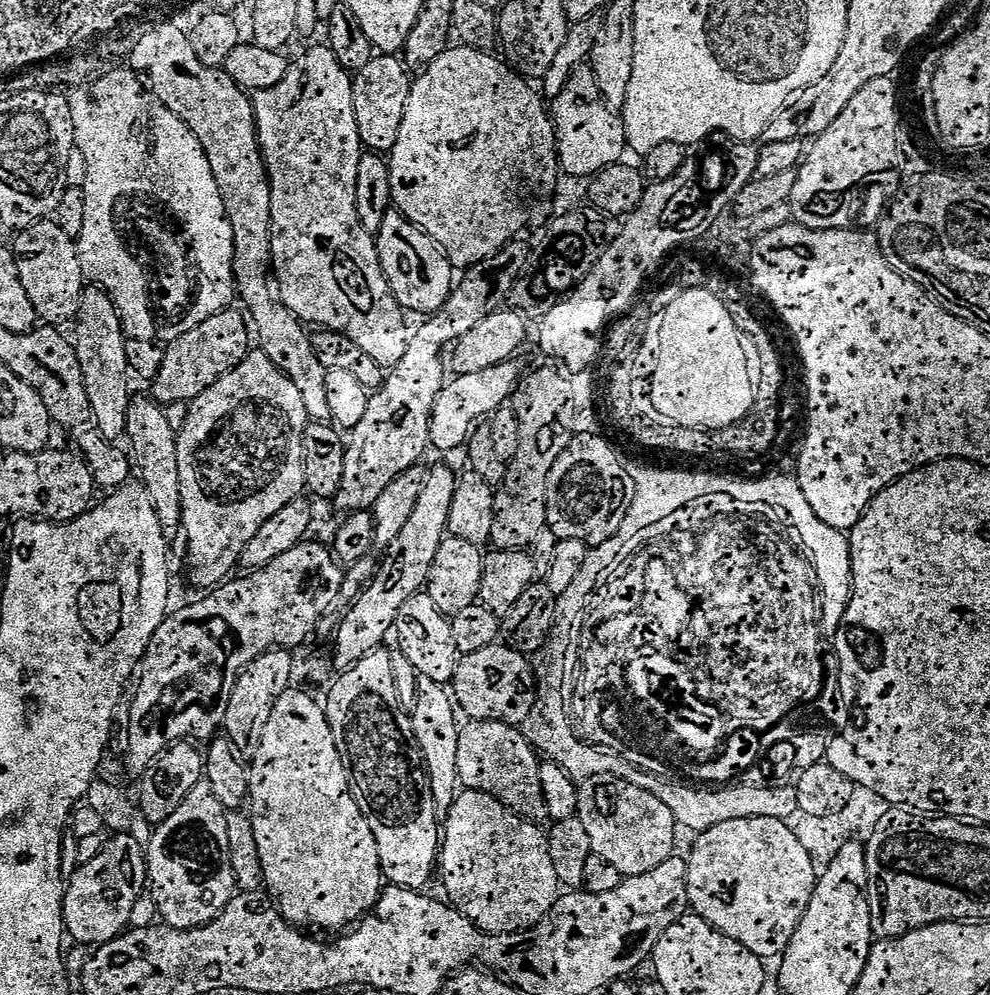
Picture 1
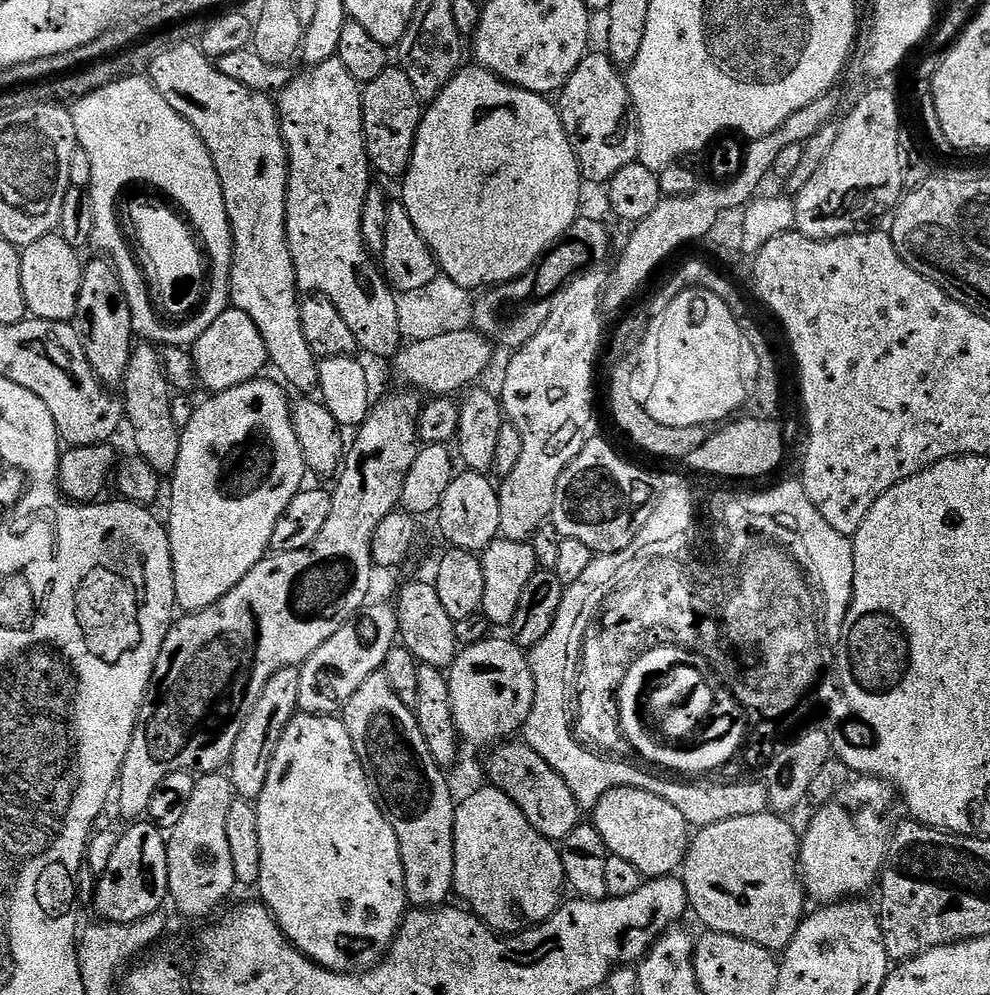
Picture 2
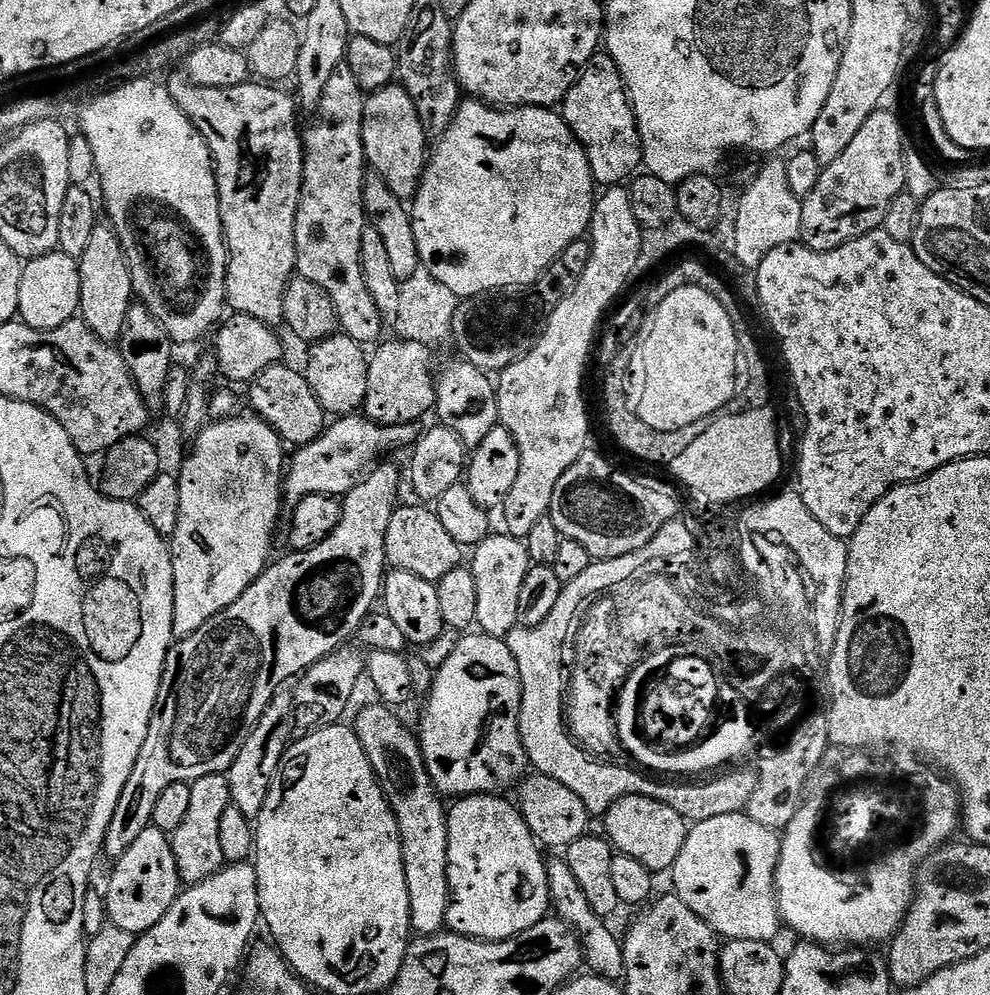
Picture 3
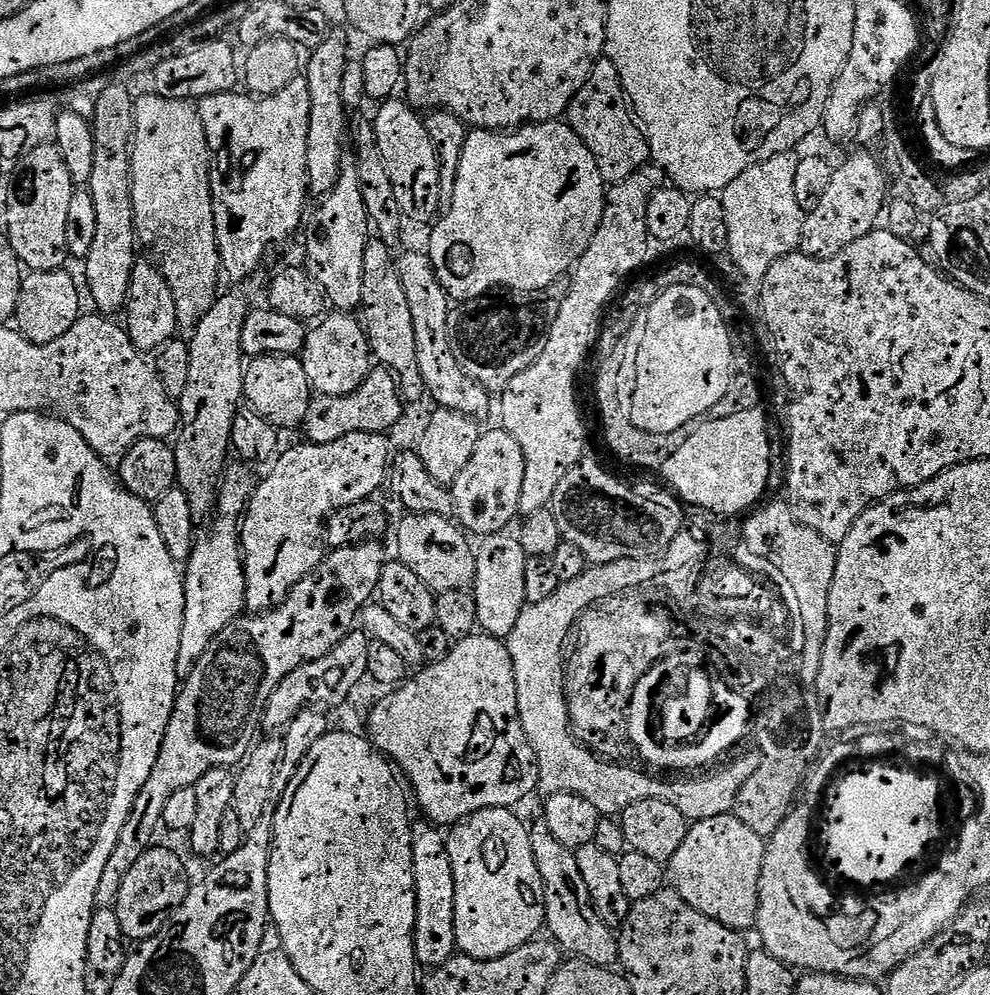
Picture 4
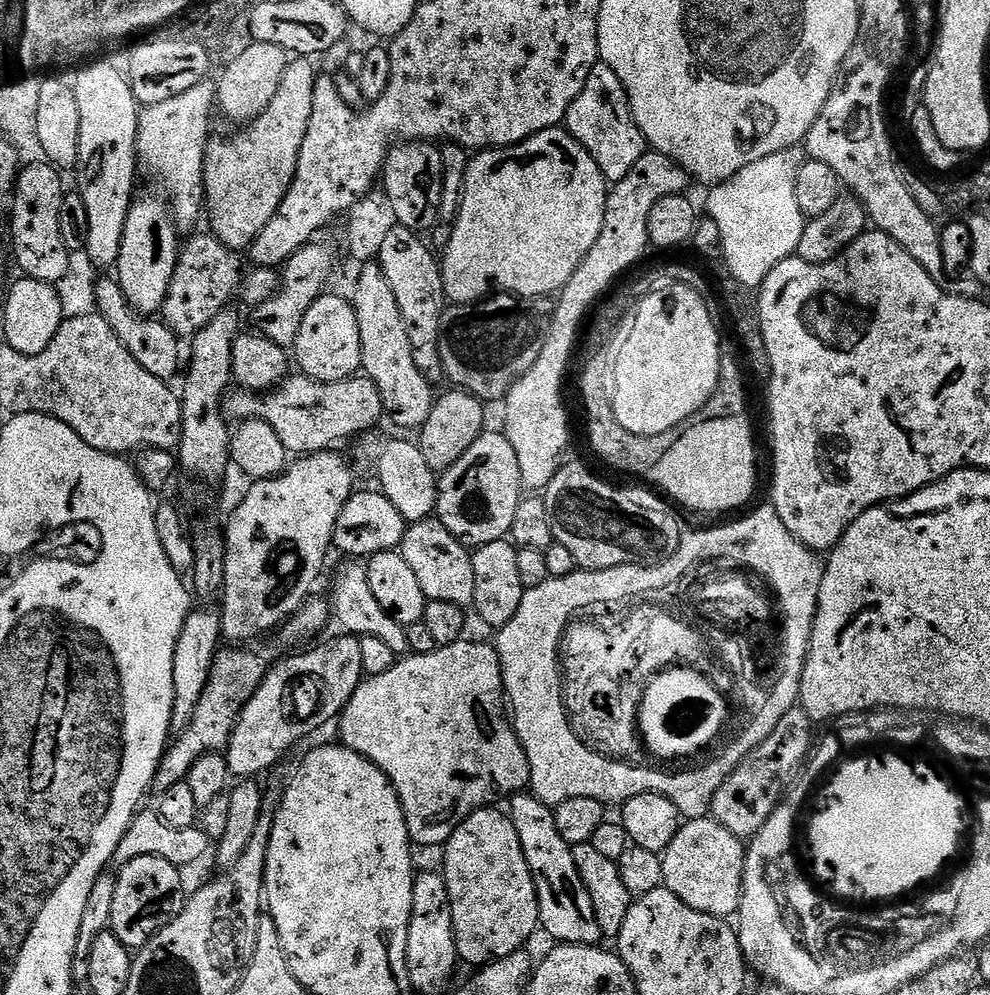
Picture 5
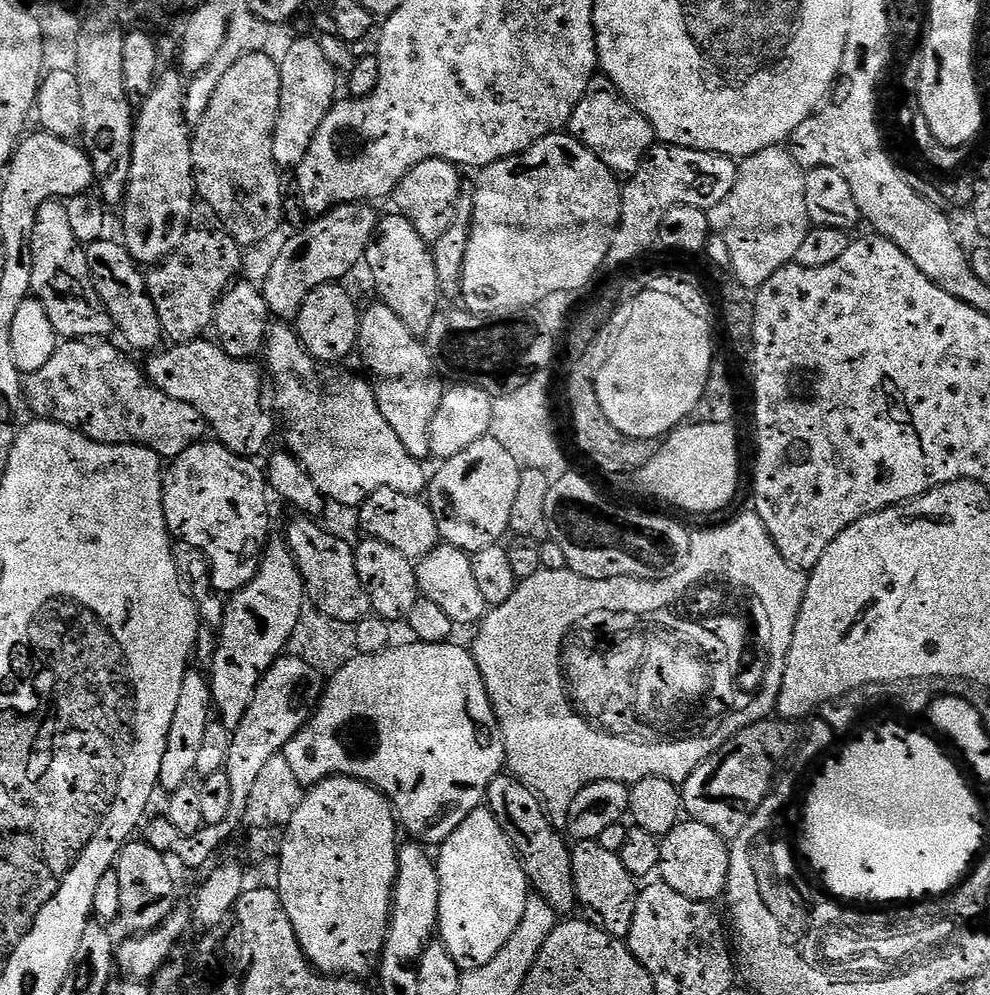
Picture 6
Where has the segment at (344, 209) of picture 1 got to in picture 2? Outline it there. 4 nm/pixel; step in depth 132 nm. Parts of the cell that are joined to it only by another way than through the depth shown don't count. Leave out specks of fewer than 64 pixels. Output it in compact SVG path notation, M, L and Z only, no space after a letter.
M338 58L313 64L304 71L308 72L293 75L292 81L278 93L280 133L288 151L286 234L294 262L296 287L304 294L330 298L363 351L365 348L372 356L392 358L402 347L395 295L381 269L372 265L373 257L364 247L360 229L364 198L370 187L370 165L364 148L362 88Z

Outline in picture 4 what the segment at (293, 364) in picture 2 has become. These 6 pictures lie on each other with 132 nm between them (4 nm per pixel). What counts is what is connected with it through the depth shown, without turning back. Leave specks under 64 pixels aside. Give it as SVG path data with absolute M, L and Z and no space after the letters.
M301 74L299 76L295 76L292 81L289 82L282 90L278 90L274 93L273 96L261 96L259 98L251 95L251 94L243 94L244 96L239 96L239 91L233 90L226 93L216 93L213 96L202 97L198 100L198 111L200 117L202 118L202 126L206 130L206 138L208 139L208 151L214 157L214 171L210 176L210 183L212 186L212 205L214 206L214 230L216 231L216 239L214 241L214 247L217 252L220 253L220 266L225 277L228 276L232 280L248 280L252 275L255 274L256 271L260 268L260 263L264 260L264 255L268 252L268 247L271 244L280 244L283 242L287 236L297 235L298 229L301 227L302 221L306 216L306 208L304 212L304 199L307 196L310 196L310 185L308 183L308 163L306 162L306 150L308 149L308 131L310 130L310 86L308 85L307 75Z

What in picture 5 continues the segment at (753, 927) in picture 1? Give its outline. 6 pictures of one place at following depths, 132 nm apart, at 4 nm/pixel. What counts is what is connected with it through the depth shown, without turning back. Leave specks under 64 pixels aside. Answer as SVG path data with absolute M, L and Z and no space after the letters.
M688 820L678 830L674 842L662 854L663 887L682 898L686 906L702 910L702 914L732 918L740 911L740 901L746 887L744 880L744 844L741 837L730 834L716 820Z

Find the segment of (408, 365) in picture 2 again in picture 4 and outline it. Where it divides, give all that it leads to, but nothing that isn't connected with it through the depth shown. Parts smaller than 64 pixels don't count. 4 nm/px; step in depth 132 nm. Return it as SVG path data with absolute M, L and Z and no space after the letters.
M383 366L373 367L371 374L354 390L354 394L345 396L316 396L302 425L307 439L314 444L338 442L338 438L346 438L346 434L359 432L387 433L400 420L406 407L401 393L398 391L396 377Z

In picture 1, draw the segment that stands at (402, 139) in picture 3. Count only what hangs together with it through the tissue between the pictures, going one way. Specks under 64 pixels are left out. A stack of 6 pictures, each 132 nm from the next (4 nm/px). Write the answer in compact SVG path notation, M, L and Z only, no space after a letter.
M396 54L373 55L372 60L352 76L354 118L358 122L360 143L367 151L391 153L394 142L398 142L398 130L402 130L402 118L406 114L406 102L411 89L409 69Z

